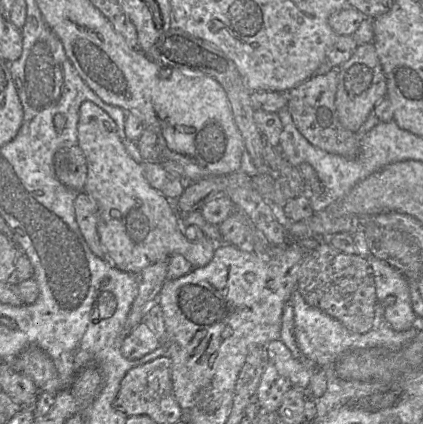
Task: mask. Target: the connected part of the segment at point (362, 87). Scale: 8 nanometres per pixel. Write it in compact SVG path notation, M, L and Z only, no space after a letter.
M373 42L358 45L351 58L337 67L338 85L335 108L342 126L352 132L360 130L375 105L387 94L387 80Z

